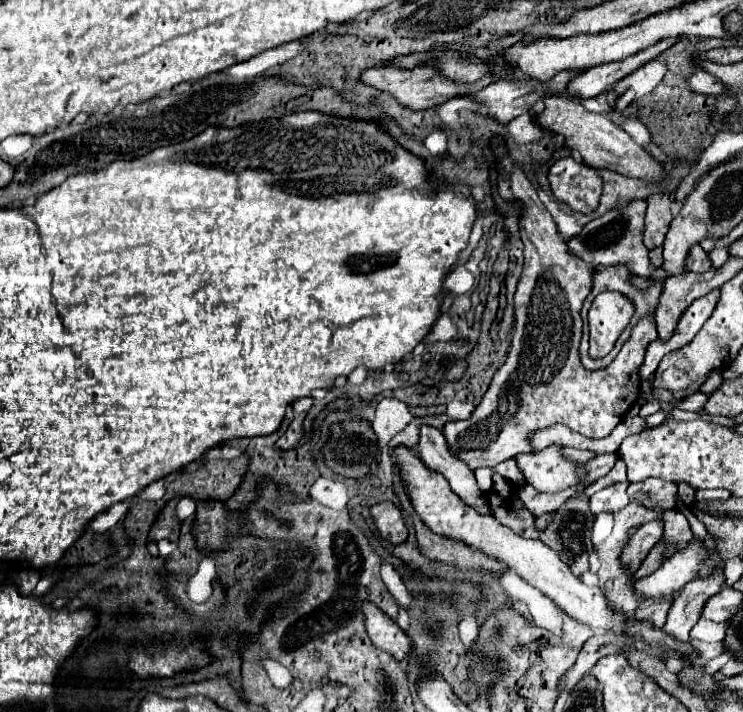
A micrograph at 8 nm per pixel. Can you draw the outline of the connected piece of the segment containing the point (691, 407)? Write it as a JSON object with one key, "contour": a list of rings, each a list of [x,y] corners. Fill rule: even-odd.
{"contour":[[[695,393],[695,395],[691,395],[691,397],[687,397],[685,401],[681,401],[679,403],[679,409],[683,409],[683,411],[703,411],[703,403],[707,403],[707,395],[703,395],[703,393]]]}

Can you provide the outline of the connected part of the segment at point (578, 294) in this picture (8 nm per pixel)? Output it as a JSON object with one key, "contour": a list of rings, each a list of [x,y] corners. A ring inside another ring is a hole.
{"contour":[[[493,135],[489,145],[497,157],[499,175],[507,173],[507,181],[497,181],[501,199],[523,205],[519,231],[525,245],[527,269],[515,293],[515,337],[505,365],[495,373],[471,417],[465,421],[449,421],[443,427],[451,453],[461,457],[473,471],[477,467],[493,467],[523,453],[523,437],[553,423],[565,423],[589,439],[607,437],[637,401],[641,385],[637,369],[643,361],[645,347],[657,337],[655,321],[641,319],[633,327],[629,341],[625,341],[623,351],[619,351],[607,369],[587,371],[581,365],[579,339],[583,323],[579,311],[591,291],[591,273],[595,267],[567,253],[567,245],[559,237],[557,225],[541,203],[537,189],[521,165],[509,157],[505,139]]]}

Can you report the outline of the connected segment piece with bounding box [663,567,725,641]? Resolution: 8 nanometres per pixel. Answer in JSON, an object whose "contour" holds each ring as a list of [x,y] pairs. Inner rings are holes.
{"contour":[[[715,567],[705,577],[697,577],[695,581],[689,581],[679,593],[679,597],[673,601],[663,631],[671,633],[671,637],[675,637],[677,641],[689,641],[689,633],[693,625],[701,617],[703,603],[707,601],[707,597],[721,591],[723,581],[725,581],[725,573],[721,567]]]}

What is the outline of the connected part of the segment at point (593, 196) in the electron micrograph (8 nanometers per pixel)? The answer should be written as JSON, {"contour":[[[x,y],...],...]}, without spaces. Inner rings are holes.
{"contour":[[[573,157],[557,159],[547,173],[555,199],[569,205],[577,213],[591,213],[599,205],[603,179],[593,167],[587,167]]]}

